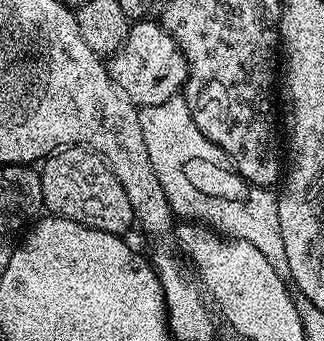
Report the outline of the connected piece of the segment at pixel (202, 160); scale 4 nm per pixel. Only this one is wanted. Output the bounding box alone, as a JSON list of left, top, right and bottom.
[140,98,284,258]

